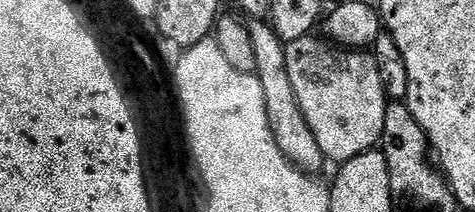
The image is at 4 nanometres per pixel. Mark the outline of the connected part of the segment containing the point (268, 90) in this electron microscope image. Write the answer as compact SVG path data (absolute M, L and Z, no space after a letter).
M252 19L250 25L253 50L257 57L257 70L253 75L261 82L261 90L265 93L265 114L269 118L269 130L273 130L273 138L281 154L285 154L294 168L308 174L319 174L325 165L325 157L321 146L317 146L317 138L313 138L313 130L309 130L309 122L305 122L305 114L301 114L301 102L297 102L297 93L293 91L293 81L289 79L287 45L270 23Z

